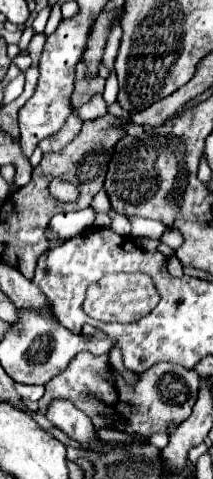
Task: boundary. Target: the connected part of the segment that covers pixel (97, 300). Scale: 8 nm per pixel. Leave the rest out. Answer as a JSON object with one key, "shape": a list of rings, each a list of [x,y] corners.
{"shape":[[[110,274],[104,276],[100,282],[94,282],[88,286],[86,300],[84,300],[84,312],[100,322],[136,322],[150,314],[158,304],[158,292],[154,284],[150,284],[148,276],[138,274]]]}

